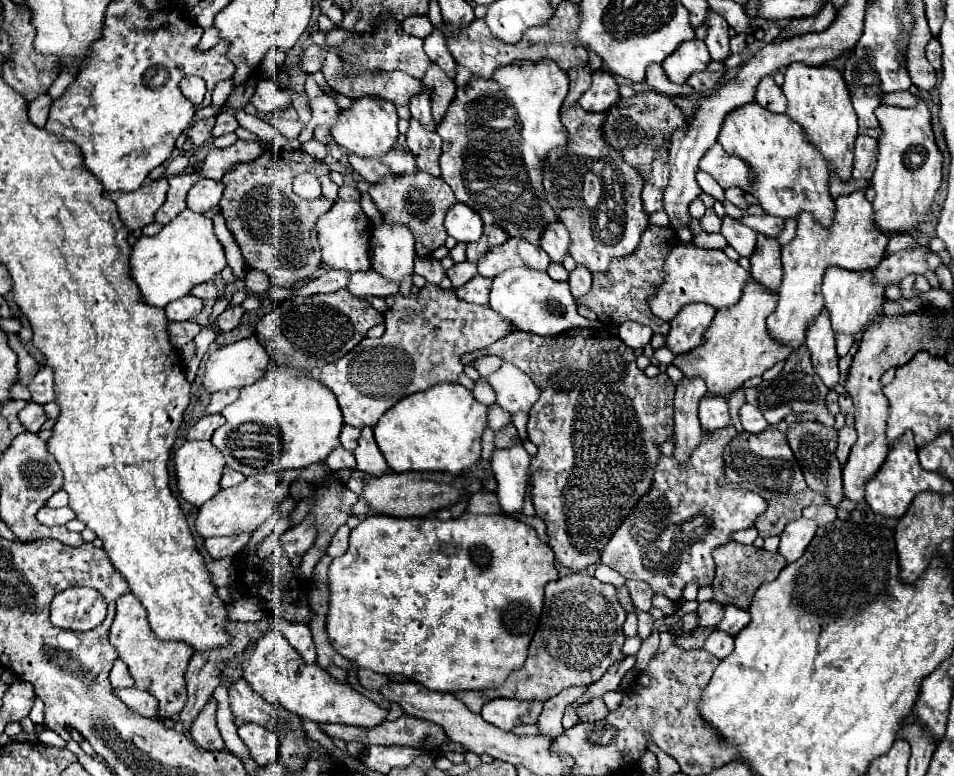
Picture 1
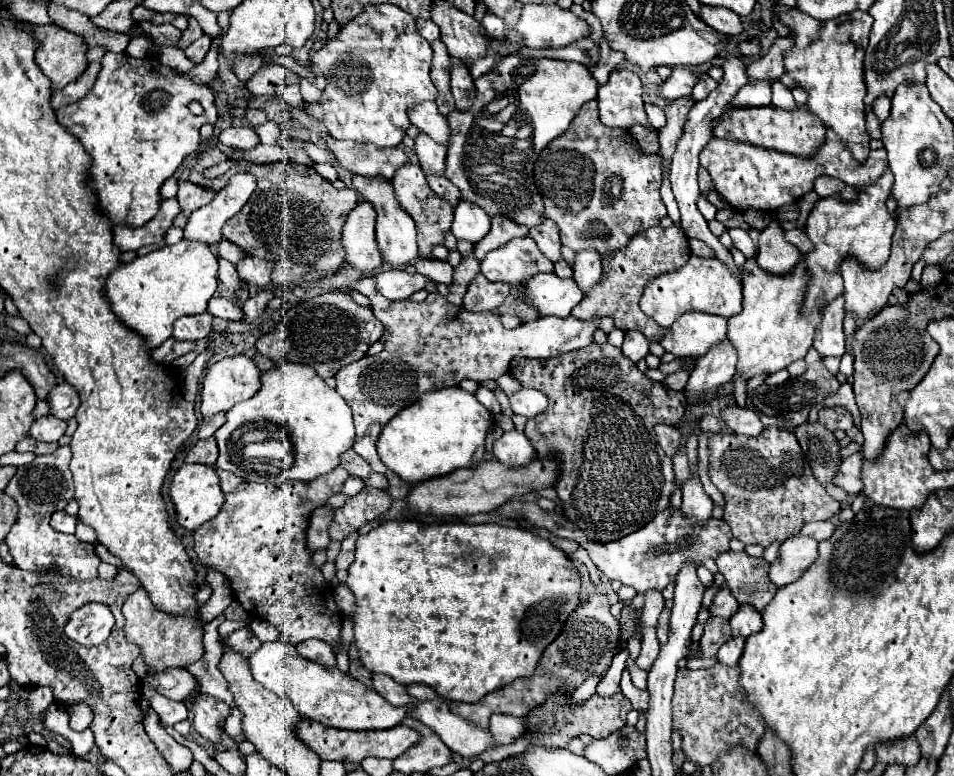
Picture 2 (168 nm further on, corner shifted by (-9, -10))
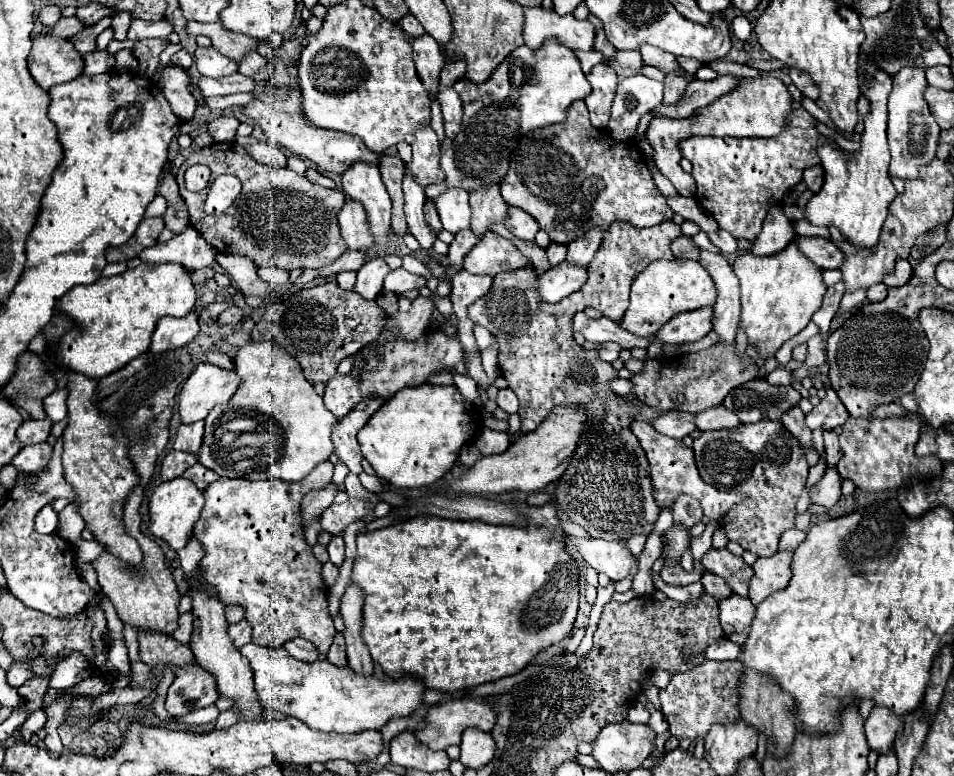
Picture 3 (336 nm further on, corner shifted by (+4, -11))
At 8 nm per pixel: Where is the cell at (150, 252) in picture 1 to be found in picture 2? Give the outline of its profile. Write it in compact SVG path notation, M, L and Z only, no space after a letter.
M180 240L178 244L164 246L146 256L138 256L128 264L120 264L114 270L114 274L106 278L104 294L110 302L112 312L118 316L118 320L122 320L126 328L136 332L146 342L146 348L154 350L172 336L172 324L176 318L196 316L196 314L206 312L206 306L216 292L216 286L218 286L218 258L210 252L210 248L198 242Z

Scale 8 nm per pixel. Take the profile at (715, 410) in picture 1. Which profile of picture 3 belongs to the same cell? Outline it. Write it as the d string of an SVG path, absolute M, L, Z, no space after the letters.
M667 411L653 421L653 427L659 433L667 437L675 437L675 439L683 439L685 435L691 435L693 431L697 431L695 415L685 411Z

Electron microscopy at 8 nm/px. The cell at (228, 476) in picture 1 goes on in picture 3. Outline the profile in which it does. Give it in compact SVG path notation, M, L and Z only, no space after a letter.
M197 463L197 465L189 467L189 469L183 473L183 477L191 479L191 481L201 489L201 491L203 491L203 487L209 487L209 483L213 483L213 481L217 481L217 479L219 479L219 475L217 475L215 471L211 471L211 469L203 467L201 463Z

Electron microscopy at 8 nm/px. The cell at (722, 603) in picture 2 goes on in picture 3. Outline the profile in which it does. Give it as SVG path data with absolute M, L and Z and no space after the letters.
M709 571L703 573L701 583L705 587L705 593L713 595L713 599L717 599L717 601L723 601L723 599L727 599L731 595L731 589L725 585L725 581L721 577L709 573Z

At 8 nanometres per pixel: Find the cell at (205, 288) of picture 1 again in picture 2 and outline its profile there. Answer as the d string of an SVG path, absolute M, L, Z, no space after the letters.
M212 298L210 304L208 304L208 312L216 318L222 318L222 320L230 320L230 322L240 322L244 318L244 312L242 312L242 306L238 306L236 302L230 302L226 298Z

